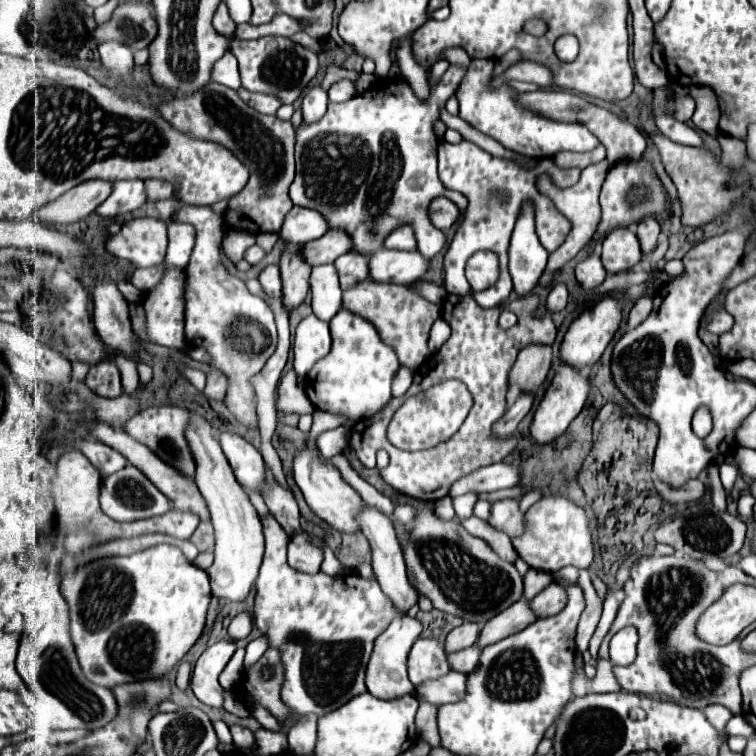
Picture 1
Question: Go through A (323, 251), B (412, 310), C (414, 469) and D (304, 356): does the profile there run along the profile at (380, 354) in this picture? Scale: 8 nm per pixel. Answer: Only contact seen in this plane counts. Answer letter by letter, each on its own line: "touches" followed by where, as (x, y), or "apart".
A: apart
B: touches (378, 332)
C: touches (380, 409)
D: touches (324, 355)

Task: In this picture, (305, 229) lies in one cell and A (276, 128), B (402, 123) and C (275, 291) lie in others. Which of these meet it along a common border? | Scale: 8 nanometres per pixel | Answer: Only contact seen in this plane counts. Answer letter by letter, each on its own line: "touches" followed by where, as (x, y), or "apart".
A: touches (285, 218)
B: touches (318, 210)
C: apart

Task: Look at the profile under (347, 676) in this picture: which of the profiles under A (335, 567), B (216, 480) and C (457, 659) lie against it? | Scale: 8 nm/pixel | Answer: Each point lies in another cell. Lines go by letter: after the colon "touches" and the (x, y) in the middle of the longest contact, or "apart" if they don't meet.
A: touches (332, 575)
B: touches (263, 554)
C: apart

